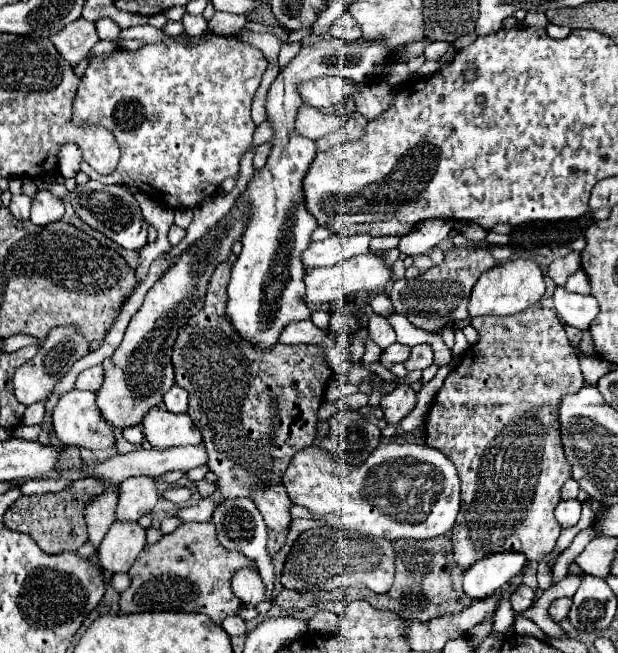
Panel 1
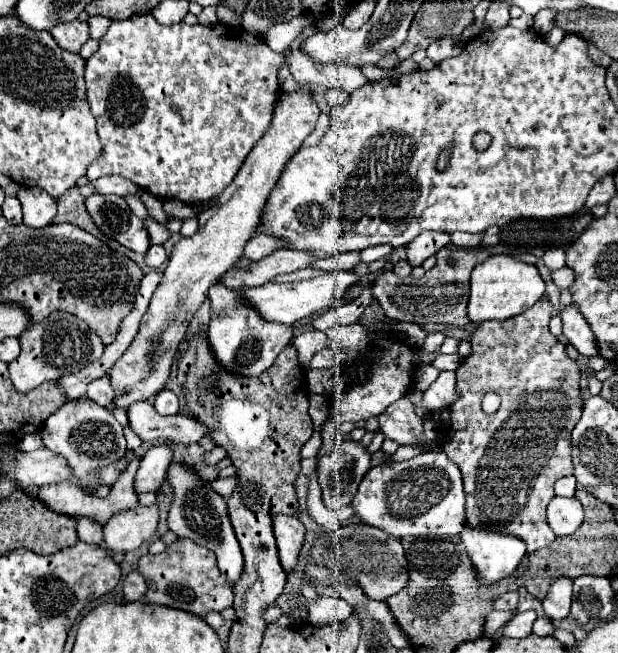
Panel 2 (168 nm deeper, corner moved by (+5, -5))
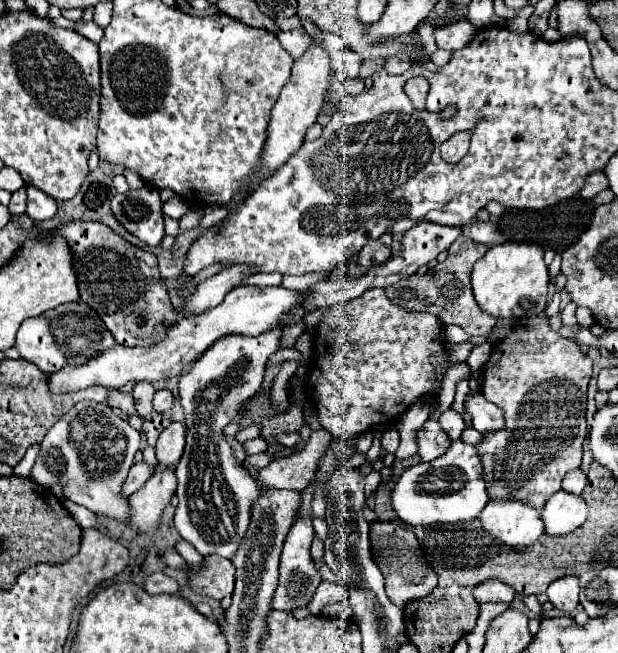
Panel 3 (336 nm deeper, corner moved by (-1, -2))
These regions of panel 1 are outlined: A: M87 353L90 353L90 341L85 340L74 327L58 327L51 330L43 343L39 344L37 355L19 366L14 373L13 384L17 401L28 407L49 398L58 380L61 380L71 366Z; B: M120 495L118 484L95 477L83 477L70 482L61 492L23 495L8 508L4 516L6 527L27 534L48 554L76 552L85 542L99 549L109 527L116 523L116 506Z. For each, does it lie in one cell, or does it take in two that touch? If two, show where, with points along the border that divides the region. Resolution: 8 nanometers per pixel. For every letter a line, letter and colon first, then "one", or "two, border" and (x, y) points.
A: one
B: two, border (117, 487), (109, 487), (97, 495), (85, 507), (83, 514), (87, 526), (88, 540)

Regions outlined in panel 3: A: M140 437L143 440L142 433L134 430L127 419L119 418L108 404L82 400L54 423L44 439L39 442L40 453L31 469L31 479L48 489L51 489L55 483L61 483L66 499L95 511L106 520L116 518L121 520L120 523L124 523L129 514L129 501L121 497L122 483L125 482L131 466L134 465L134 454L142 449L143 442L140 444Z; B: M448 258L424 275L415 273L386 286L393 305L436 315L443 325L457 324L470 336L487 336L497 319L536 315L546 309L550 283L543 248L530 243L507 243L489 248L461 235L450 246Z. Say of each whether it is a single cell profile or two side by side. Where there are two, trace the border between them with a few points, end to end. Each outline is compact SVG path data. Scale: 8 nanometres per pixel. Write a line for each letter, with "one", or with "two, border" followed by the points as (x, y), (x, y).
A: one
B: two, border (489, 249), (473, 264), (470, 271), (470, 284), (476, 304), (496, 319)

